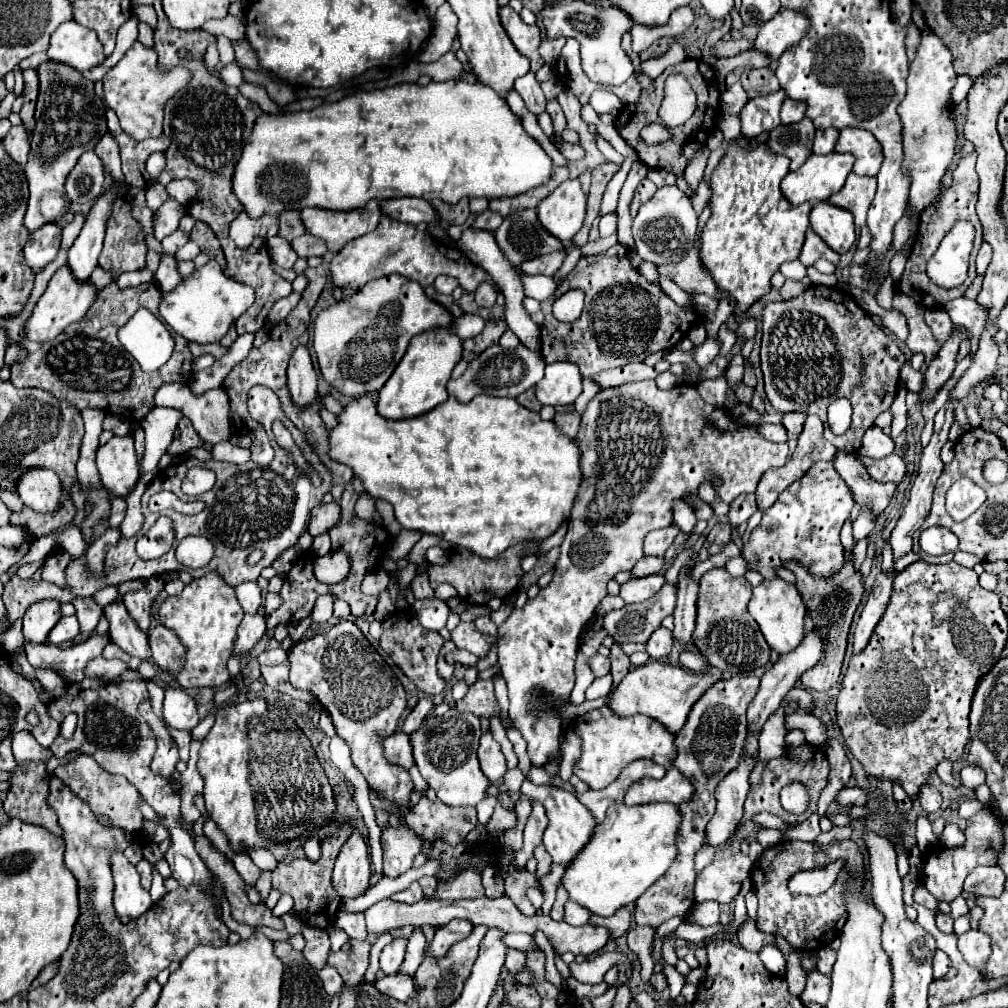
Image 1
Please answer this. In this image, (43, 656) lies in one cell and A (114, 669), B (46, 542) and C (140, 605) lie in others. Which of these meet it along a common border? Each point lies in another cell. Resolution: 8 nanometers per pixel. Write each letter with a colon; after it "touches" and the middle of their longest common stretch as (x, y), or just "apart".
A: touches (88, 663)
B: apart
C: apart

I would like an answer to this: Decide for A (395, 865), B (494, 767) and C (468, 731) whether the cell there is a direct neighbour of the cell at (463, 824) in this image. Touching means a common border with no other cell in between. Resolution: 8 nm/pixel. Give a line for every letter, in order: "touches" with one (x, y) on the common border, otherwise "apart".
A: touches (418, 834)
B: apart
C: touches (455, 806)

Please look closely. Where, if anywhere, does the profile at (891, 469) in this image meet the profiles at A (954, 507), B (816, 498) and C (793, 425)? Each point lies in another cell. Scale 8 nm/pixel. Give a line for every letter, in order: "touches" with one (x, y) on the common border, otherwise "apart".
A: apart
B: apart
C: apart

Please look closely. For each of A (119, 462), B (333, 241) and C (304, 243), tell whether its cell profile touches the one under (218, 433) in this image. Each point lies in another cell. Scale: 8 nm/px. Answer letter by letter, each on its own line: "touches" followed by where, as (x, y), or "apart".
A: apart
B: apart
C: apart

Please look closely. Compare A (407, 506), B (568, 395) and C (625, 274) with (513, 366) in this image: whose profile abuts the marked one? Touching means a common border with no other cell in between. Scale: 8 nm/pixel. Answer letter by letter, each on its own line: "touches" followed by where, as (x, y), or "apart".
A: touches (480, 395)
B: touches (543, 376)
C: touches (543, 356)

